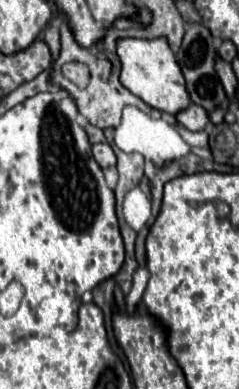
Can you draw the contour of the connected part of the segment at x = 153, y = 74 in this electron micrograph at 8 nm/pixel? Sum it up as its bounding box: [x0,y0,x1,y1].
[116,37,190,113]

